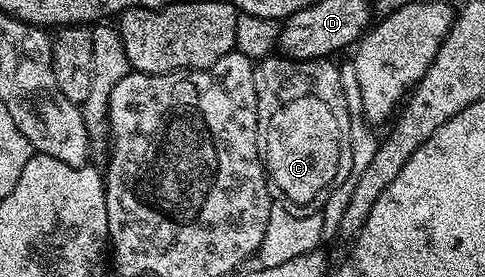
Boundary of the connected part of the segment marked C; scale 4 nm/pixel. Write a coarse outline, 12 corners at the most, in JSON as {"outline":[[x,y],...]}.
{"outline":[[335,61],[255,63],[277,203],[320,212],[353,177]]}

